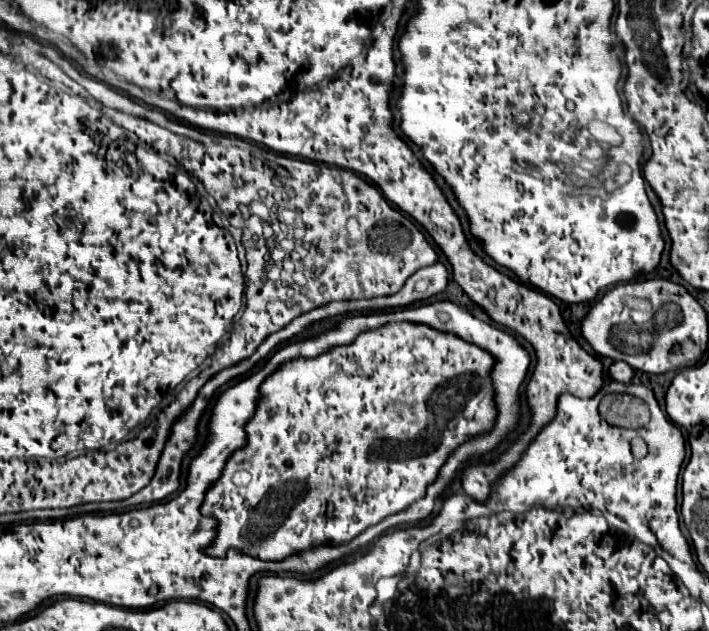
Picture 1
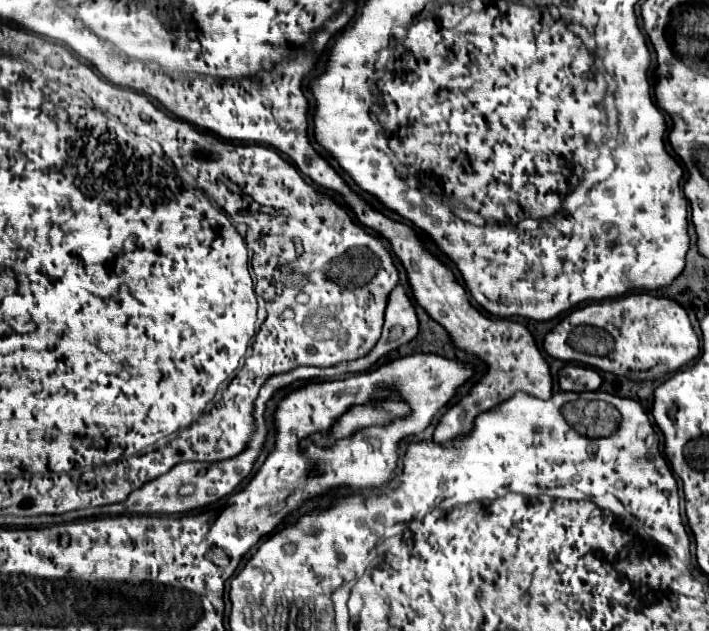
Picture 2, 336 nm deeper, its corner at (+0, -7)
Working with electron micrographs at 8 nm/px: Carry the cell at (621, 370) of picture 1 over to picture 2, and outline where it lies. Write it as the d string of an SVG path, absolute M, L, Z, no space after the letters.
M565 365L559 371L559 387L563 391L597 391L601 387L603 379L601 375L591 369L591 367L583 367L583 365Z

